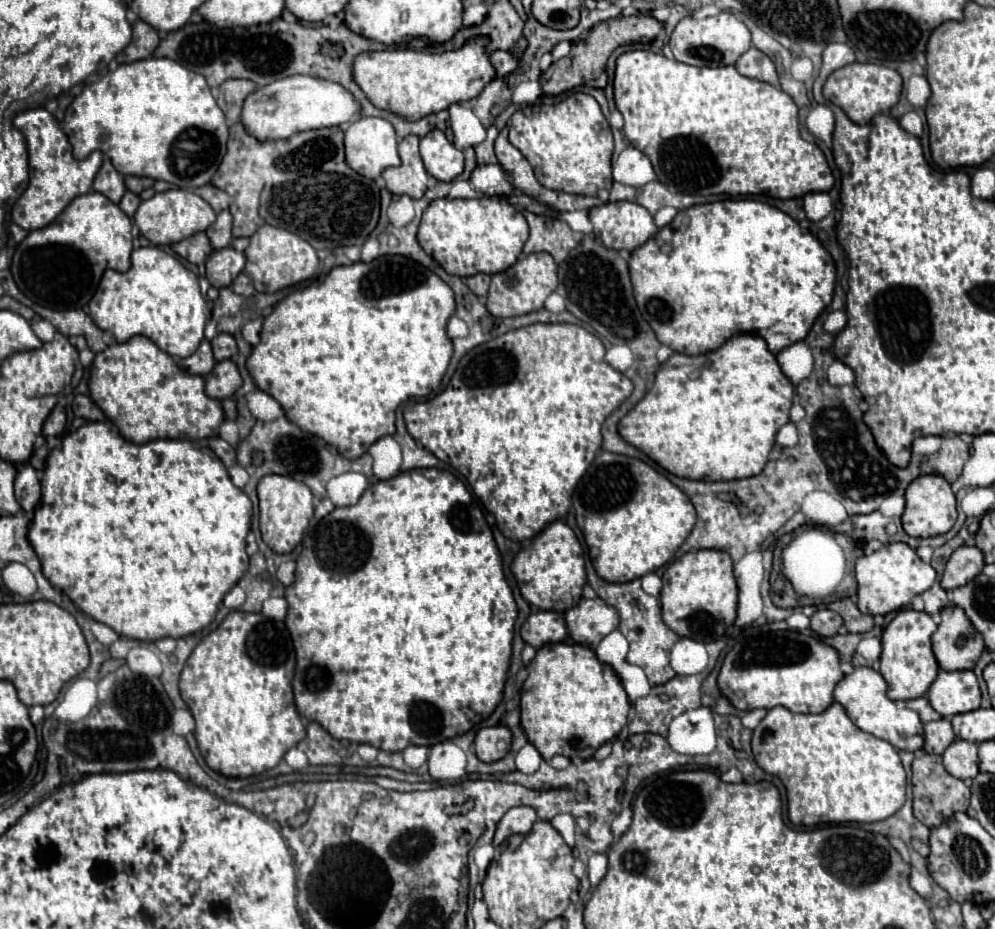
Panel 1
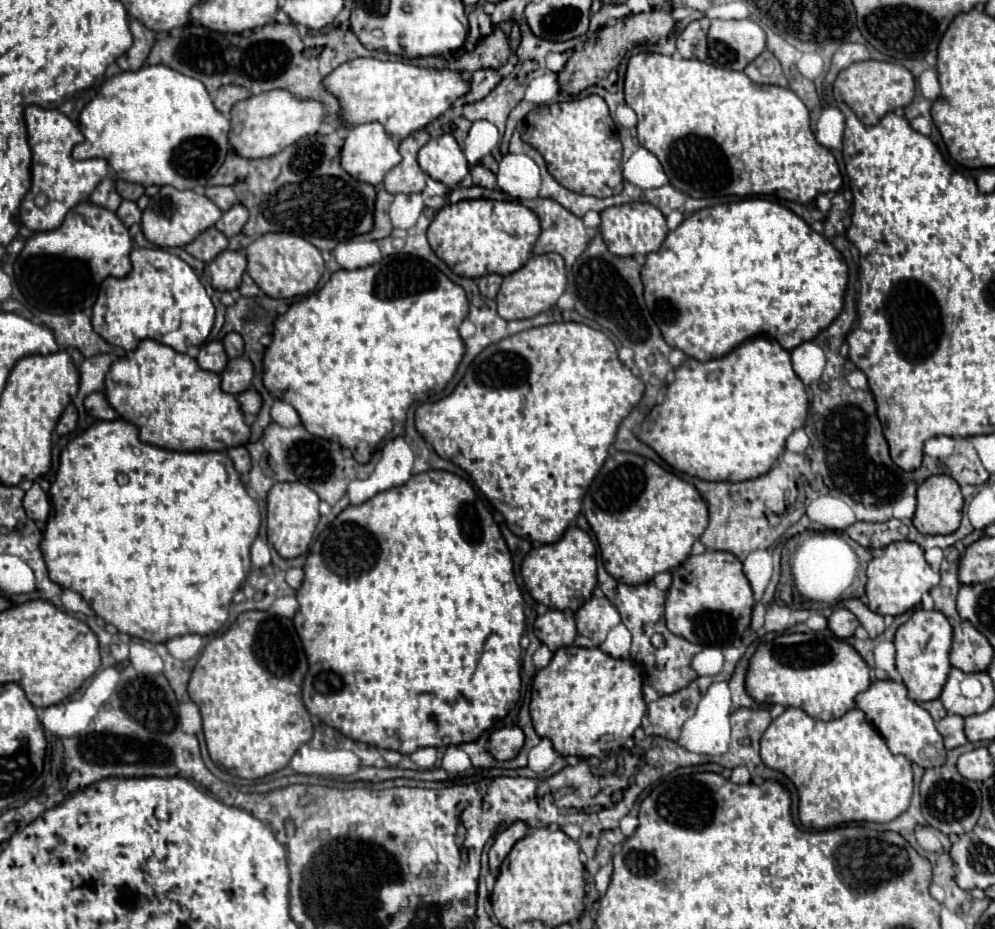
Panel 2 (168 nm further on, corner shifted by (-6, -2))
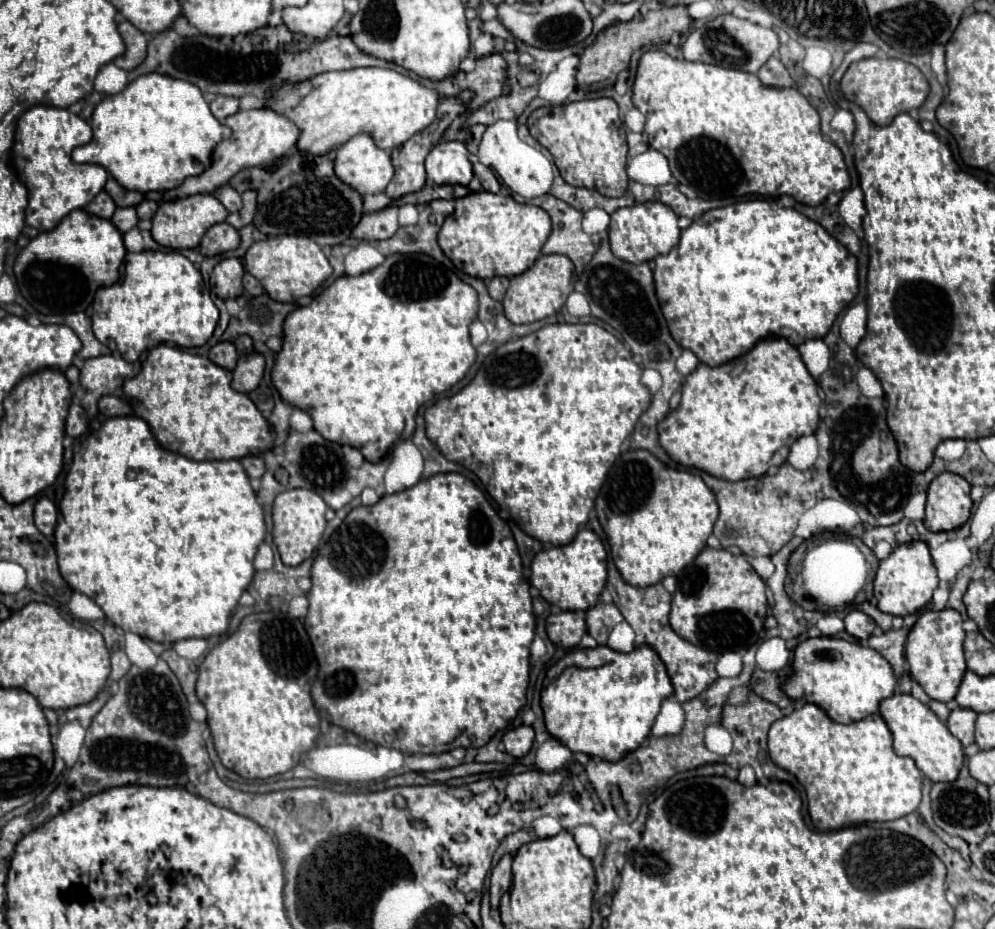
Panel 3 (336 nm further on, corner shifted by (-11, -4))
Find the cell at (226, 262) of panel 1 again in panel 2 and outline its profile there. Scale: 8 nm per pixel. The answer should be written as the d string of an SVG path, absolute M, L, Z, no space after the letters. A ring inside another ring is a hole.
M223 251L209 263L211 287L217 291L231 291L241 285L247 259L241 251Z

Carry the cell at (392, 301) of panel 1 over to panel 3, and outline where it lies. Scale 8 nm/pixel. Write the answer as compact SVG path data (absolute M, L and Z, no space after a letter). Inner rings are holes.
M418 253L416 255L390 255L390 257L386 257L386 261L380 267L366 271L358 277L350 277L350 275L338 277L310 305L288 313L288 319L284 321L284 343L282 343L280 353L276 355L274 369L272 369L272 383L286 403L290 403L292 407L298 407L302 411L308 411L308 415L314 421L314 429L320 435L324 435L324 439L328 439L332 443L356 447L364 455L366 461L378 463L400 437L412 437L414 417L416 417L418 407L432 401L438 393L448 391L454 383L458 383L466 375L466 371L474 363L476 349L470 343L468 327L476 319L476 313L478 313L478 295L470 285L462 283L456 277L456 273L448 271L444 265L440 265L438 261L434 261L428 255L418 255Z

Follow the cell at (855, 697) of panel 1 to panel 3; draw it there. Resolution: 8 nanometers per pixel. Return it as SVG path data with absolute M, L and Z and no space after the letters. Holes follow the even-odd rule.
M894 693L892 697L884 699L880 703L880 711L882 719L886 721L888 729L892 731L894 737L894 751L896 755L902 757L912 757L916 767L932 781L952 781L956 779L962 763L964 763L964 751L960 741L948 731L948 727L932 713L932 709L914 699L912 695L906 693Z

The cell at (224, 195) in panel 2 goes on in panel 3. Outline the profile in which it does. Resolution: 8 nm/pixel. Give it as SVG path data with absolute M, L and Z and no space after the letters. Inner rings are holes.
M222 185L222 187L218 187L214 193L212 193L230 213L236 213L236 211L240 211L240 207L242 207L242 197L230 187L230 185Z

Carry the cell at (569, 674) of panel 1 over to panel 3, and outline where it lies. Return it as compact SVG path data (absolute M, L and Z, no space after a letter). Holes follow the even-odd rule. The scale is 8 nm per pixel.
M598 645L586 651L576 649L548 669L546 687L542 691L542 711L548 733L554 739L560 739L560 743L564 743L572 753L586 753L604 761L620 761L648 737L660 711L660 703L668 695L672 695L672 683L656 651L644 645L632 653L618 653L610 647Z

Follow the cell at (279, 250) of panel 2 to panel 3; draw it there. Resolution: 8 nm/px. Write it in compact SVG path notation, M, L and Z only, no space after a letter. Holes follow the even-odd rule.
M278 235L264 241L256 241L244 255L246 271L254 275L266 293L282 303L290 303L292 299L312 295L330 275L332 267L324 257L320 245L302 235Z

